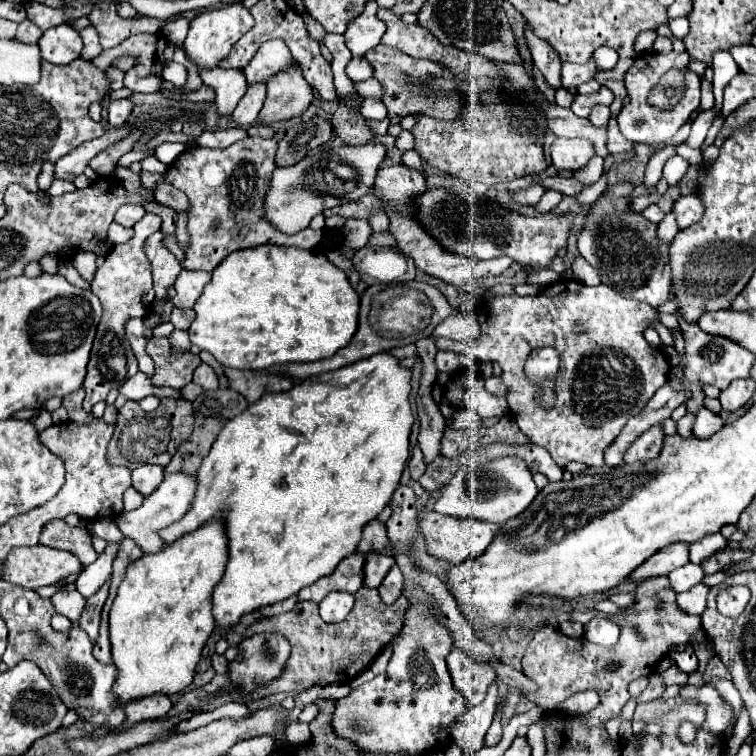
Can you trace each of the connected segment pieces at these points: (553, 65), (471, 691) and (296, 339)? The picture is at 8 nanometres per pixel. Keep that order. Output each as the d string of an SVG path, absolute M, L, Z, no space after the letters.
M525 22L525 40L527 46L533 54L533 62L539 68L539 72L545 76L547 84L551 84L551 88L561 88L561 60L559 54L549 46L549 42L545 42L543 38L539 38L533 28L529 26L529 22Z
M453 646L447 656L449 674L457 690L461 690L467 706L477 706L483 702L487 686L495 680L495 670L475 662L465 650Z
M265 244L229 254L213 270L213 278L203 288L193 310L195 320L189 328L191 344L207 350L227 368L263 370L277 364L323 360L345 348L357 328L359 296L343 270L333 266L323 254L295 246Z

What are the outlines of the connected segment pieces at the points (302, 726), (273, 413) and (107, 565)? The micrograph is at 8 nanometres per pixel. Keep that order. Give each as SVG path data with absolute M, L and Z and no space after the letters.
M293 722L293 724L287 728L287 738L289 738L289 742L293 742L293 744L301 744L301 742L309 740L309 736L311 736L309 724L305 724L305 722Z
M379 352L369 358L347 364L339 370L311 376L287 392L269 392L259 402L251 404L239 416L235 416L227 422L227 426L219 432L217 440L213 442L211 452L203 458L203 464L197 470L199 486L197 486L197 496L195 496L195 502L193 502L189 514L185 514L185 518L181 518L181 522L175 522L173 526L159 530L159 536L165 542L173 542L175 538L199 528L203 522L213 518L213 514L217 514L217 510L223 510L227 514L229 562L227 562L223 580L217 584L217 588L213 592L213 616L215 616L217 626L229 628L229 626L237 624L241 614L257 610L267 604L275 604L279 600L285 600L285 598L297 594L303 586L309 586L311 582L317 582L319 578L331 574L343 558L347 558L349 554L353 554L357 550L363 526L367 522L371 522L373 518L377 518L377 514L387 506L387 502L391 500L393 492L399 486L401 474L403 474L405 464L409 460L409 450L411 450L409 436L411 436L413 424L415 424L413 412L409 410L409 394L411 394L411 370L403 368L399 364L399 360L395 356L391 356L389 352Z
M109 542L105 552L99 556L99 560L89 564L89 566L85 566L85 572L77 576L75 586L77 586L77 590L85 598L93 596L101 588L101 584L105 580L109 580L109 576L111 576L111 562L113 562L117 550L119 550L119 542Z

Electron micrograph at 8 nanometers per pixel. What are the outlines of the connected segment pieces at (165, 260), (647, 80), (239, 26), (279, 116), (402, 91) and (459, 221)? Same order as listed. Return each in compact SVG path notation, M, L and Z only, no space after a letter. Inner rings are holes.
M157 230L151 234L145 242L145 254L151 262L153 268L153 284L155 284L155 298L165 300L167 298L167 288L175 282L177 274L181 272L179 260L163 246L163 232Z
M669 52L669 54L641 54L635 58L633 66L629 68L629 72L625 74L625 84L629 90L629 100L625 104L625 108L619 112L619 130L621 134L629 140L629 142L639 142L639 144L647 144L657 148L659 144L665 144L669 138L673 138L677 134L677 130L689 120L689 116L699 108L699 100L701 100L701 78L697 74L693 74L691 70L685 70L685 66L689 64L689 54L677 54L677 52ZM669 68L677 68L677 70L685 70L685 94L679 98L679 102L667 110L667 112L659 112L657 108L653 108L649 104L649 92L651 88L655 88L659 84L659 78L669 70Z
M241 2L227 4L227 6L221 6L215 10L203 10L189 24L189 34L185 40L185 52L199 66L215 68L217 62L229 54L233 44L251 28L253 28L253 16L249 16L249 10Z
M293 62L289 68L273 74L267 82L267 98L259 114L261 122L277 122L299 116L313 100L313 88L303 78L301 66Z
M375 46L365 54L367 62L375 70L375 78L381 82L385 88L385 98L383 104L389 110L389 116L415 116L415 114L425 114L437 120L447 120L447 122L457 122L457 118L463 118L465 114L465 94L461 92L457 80L453 78L455 74L445 68L437 66L437 62L431 60L417 60L407 54L403 54L397 48L389 46Z
M429 188L415 198L415 220L443 250L479 260L509 256L527 272L539 272L551 266L557 250L567 246L571 234L571 220L565 216L525 216L513 212L495 198L455 194L449 188Z

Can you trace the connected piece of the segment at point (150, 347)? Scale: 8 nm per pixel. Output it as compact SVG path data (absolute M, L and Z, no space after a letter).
M151 338L147 342L147 354L155 362L155 374L151 378L155 386L183 388L191 382L195 368L201 364L201 358L191 352L173 356L169 350L169 338Z

